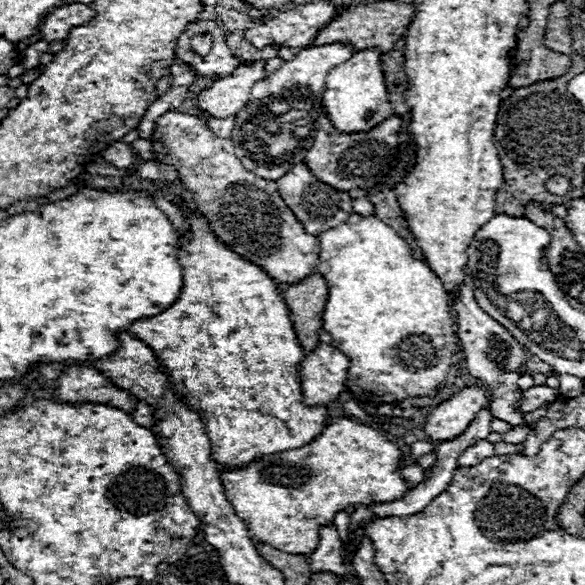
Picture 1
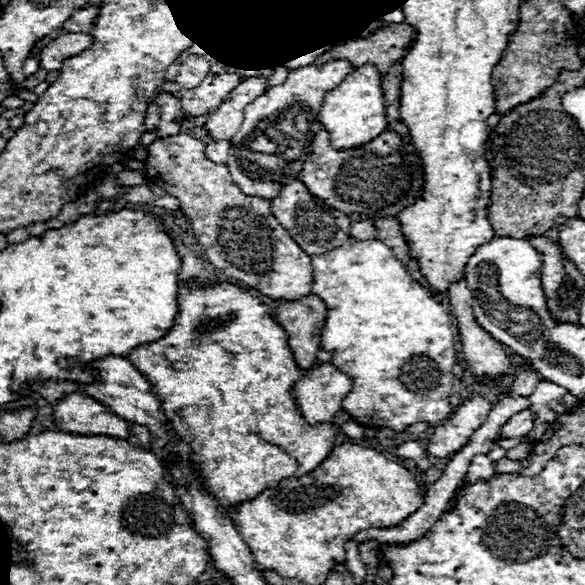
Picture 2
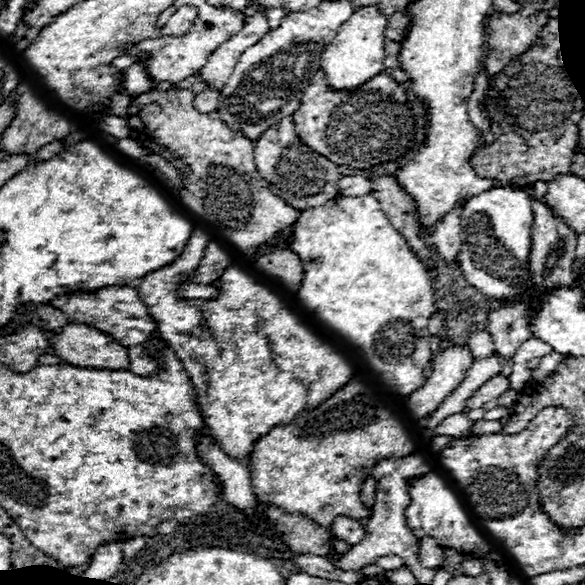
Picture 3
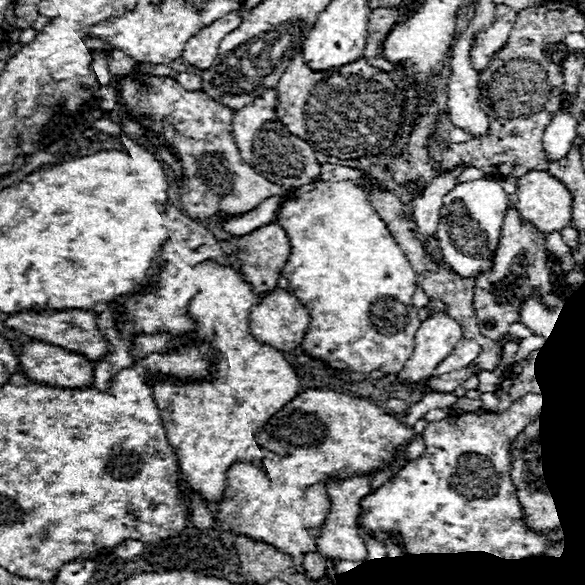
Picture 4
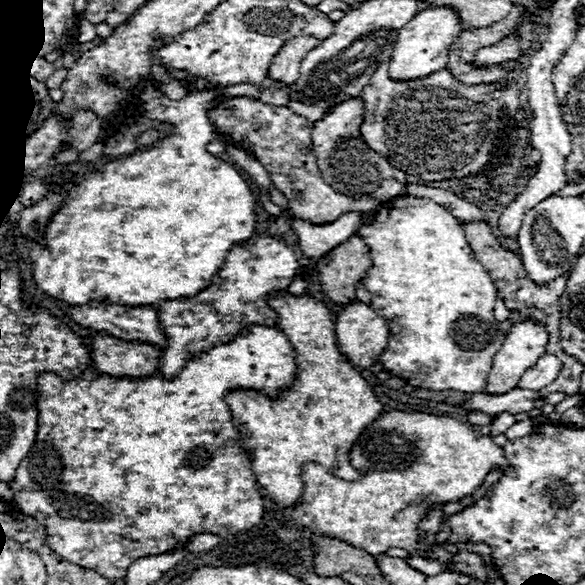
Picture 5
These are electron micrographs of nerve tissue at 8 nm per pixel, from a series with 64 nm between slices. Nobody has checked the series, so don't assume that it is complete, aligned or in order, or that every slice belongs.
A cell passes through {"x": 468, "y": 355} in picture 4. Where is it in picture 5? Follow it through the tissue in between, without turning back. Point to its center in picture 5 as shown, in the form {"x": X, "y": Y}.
{"x": 549, "y": 368}

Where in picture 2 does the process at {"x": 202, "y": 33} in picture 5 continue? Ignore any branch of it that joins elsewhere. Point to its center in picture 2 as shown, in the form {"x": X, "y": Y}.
{"x": 214, "y": 91}

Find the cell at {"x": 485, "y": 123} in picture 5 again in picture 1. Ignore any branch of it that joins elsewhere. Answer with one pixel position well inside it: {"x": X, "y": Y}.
{"x": 350, "y": 160}

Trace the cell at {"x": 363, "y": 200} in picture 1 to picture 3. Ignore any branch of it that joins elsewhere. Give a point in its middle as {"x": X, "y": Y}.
{"x": 354, "y": 186}

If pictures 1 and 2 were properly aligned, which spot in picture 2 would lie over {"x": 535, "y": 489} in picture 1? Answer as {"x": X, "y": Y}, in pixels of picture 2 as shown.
{"x": 538, "y": 506}

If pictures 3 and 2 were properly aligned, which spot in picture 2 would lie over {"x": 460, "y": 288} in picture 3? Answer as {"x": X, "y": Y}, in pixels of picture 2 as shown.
{"x": 477, "y": 332}

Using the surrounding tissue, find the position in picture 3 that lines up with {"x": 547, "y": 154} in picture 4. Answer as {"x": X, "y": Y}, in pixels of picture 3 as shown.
{"x": 573, "y": 161}

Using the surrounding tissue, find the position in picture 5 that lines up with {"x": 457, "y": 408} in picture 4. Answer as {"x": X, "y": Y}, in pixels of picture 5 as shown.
{"x": 538, "y": 425}

